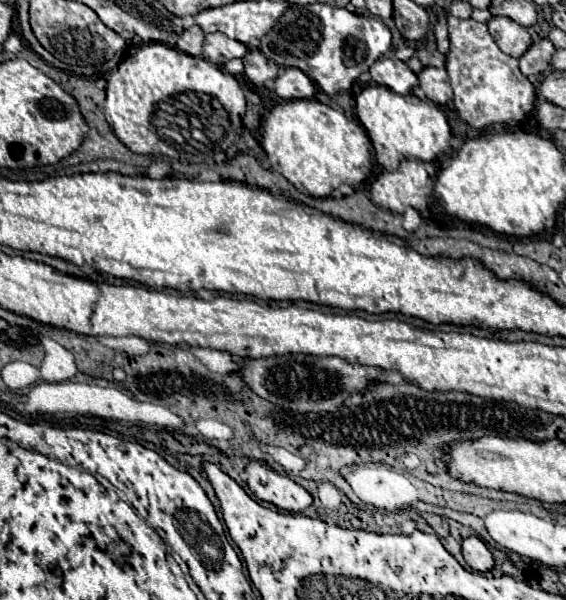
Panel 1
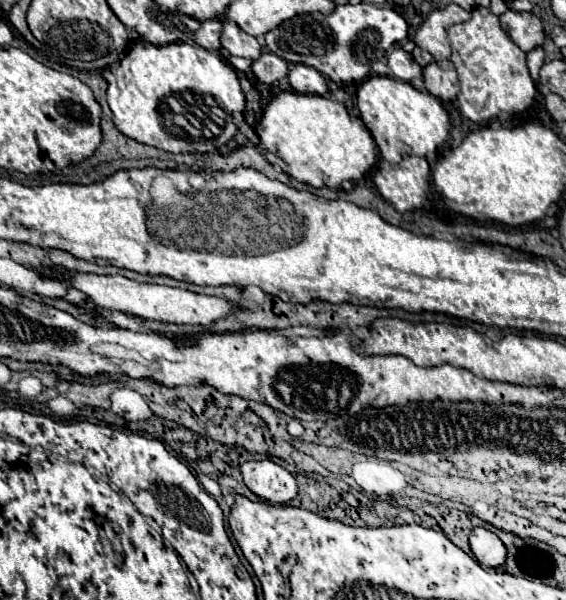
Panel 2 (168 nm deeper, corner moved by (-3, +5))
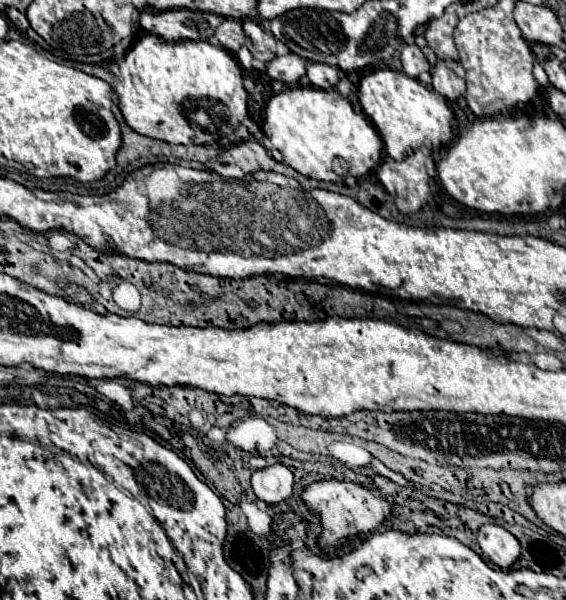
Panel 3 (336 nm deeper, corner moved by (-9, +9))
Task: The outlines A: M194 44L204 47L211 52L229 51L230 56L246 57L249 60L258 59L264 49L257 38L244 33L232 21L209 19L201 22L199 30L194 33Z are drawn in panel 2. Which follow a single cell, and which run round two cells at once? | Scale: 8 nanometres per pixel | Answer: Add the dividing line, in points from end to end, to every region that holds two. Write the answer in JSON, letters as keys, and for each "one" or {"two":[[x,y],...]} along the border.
{"A":{"two":[[222,19],[222,28],[219,35],[219,47],[221,50]]}}

